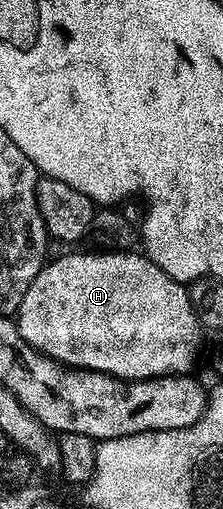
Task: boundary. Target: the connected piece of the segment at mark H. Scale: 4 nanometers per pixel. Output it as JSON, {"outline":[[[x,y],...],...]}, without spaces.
{"outline":[[[90,250],[83,251],[80,255],[68,253],[52,258],[41,269],[41,273],[37,273],[37,277],[33,277],[33,285],[29,285],[29,289],[25,289],[25,297],[21,297],[21,305],[17,312],[21,337],[25,337],[25,341],[29,341],[29,345],[33,345],[33,349],[39,354],[48,355],[49,358],[62,363],[64,367],[73,367],[80,371],[100,371],[105,375],[116,375],[118,379],[154,379],[160,375],[186,375],[194,372],[196,370],[195,362],[199,359],[199,350],[203,347],[205,331],[195,315],[188,288],[184,284],[178,283],[173,277],[169,277],[169,273],[162,271],[153,260],[148,259],[146,254],[140,253],[138,250]]]}

